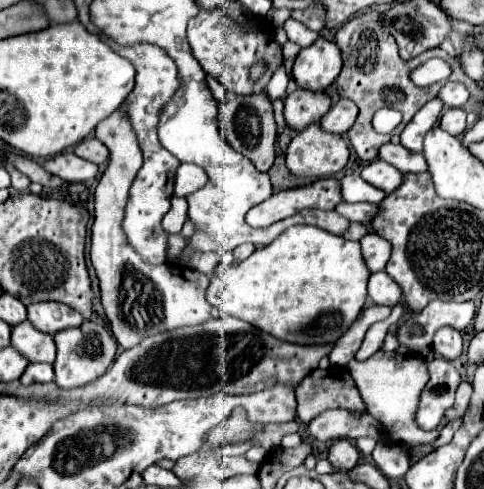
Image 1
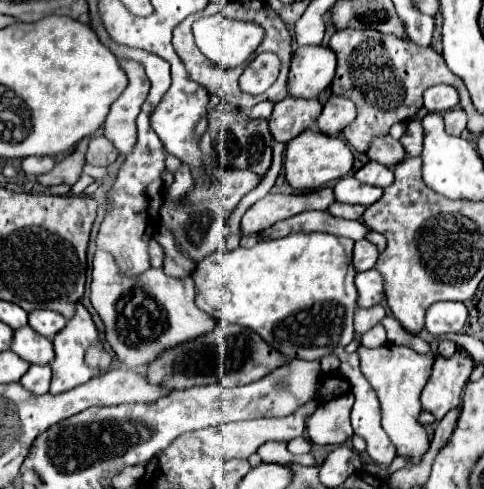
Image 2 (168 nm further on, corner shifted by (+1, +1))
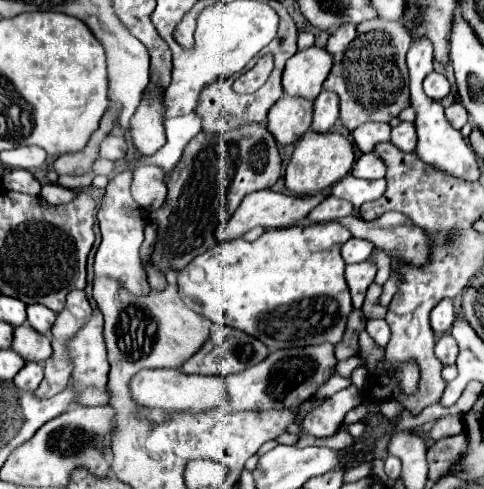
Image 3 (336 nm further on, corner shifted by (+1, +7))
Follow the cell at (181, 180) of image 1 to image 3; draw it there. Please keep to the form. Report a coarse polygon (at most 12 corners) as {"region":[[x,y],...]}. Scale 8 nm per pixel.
{"region":[[144,92],[130,134],[144,156],[166,142],[162,96]]}

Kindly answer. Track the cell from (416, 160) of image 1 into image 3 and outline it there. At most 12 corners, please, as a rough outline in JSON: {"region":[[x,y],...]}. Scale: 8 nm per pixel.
{"region":[[368,122],[358,126],[354,142],[362,152],[390,142],[390,124]]}

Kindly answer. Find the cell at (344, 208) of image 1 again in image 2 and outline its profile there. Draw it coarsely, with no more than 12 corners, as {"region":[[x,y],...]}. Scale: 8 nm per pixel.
{"region":[[334,202],[328,214],[358,220],[364,206]]}

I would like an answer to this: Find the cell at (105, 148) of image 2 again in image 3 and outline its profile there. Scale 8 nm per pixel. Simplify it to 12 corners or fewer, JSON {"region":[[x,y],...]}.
{"region":[[106,136],[100,158],[122,160],[126,156],[124,136]]}

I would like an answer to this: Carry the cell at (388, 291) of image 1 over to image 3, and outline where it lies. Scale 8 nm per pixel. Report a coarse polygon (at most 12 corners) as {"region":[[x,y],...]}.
{"region":[[368,260],[346,266],[354,308],[362,308],[376,266]]}

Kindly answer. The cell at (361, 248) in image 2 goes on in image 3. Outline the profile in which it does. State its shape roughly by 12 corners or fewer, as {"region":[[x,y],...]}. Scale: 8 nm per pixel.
{"region":[[360,238],[342,244],[346,264],[370,258],[374,244]]}

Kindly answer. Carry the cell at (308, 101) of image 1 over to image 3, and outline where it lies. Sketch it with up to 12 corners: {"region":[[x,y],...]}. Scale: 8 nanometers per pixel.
{"region":[[282,96],[268,112],[276,142],[296,142],[312,124],[314,104]]}

